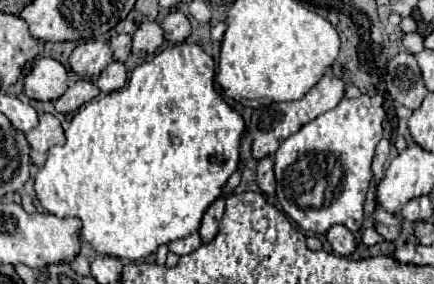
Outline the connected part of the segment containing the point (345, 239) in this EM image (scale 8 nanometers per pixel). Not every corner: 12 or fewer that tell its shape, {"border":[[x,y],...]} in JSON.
{"border":[[344,225],[326,233],[332,249],[342,257],[356,251],[356,239]]}

